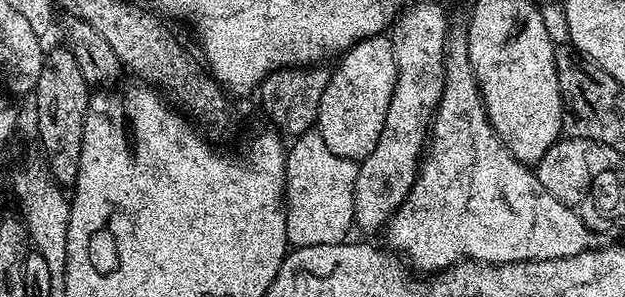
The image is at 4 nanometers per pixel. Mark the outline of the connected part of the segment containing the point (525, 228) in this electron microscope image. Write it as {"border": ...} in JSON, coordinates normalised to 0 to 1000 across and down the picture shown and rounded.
{"border":[[[725,77],[720,81],[717,98],[712,172],[712,290],[709,293],[706,343],[699,350],[699,374],[693,387],[693,414],[683,465],[683,512],[678,519],[667,599],[651,657],[651,670],[630,710],[629,734],[622,741],[621,758],[613,774],[613,795],[622,808],[624,828],[621,825],[621,835],[624,842],[637,838],[637,845],[629,845],[640,855],[656,896],[661,889],[667,906],[682,906],[678,916],[686,926],[704,919],[707,906],[720,906],[725,892],[738,889],[739,879],[768,879],[773,892],[816,892],[824,879],[880,879],[882,872],[926,859],[928,852],[938,852],[941,838],[957,835],[957,788],[942,771],[939,751],[933,751],[933,737],[926,737],[926,724],[920,724],[920,710],[914,710],[901,684],[894,684],[894,670],[888,670],[888,657],[882,657],[882,643],[875,643],[875,630],[869,630],[869,616],[862,616],[858,579],[848,559],[838,556],[830,535],[824,535],[824,522],[818,522],[818,508],[811,508],[811,495],[786,428],[776,350],[770,330],[770,296],[763,286],[754,226],[750,131],[742,81],[731,84],[731,77]]]}

